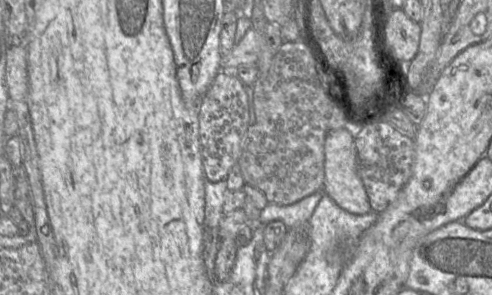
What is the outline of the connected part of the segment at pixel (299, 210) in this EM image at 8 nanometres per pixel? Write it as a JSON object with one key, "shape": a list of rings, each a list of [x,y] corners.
{"shape":[[[315,192],[290,205],[269,203],[261,210],[259,221],[264,225],[272,221],[281,221],[288,229],[307,223],[323,195],[323,192]]]}

